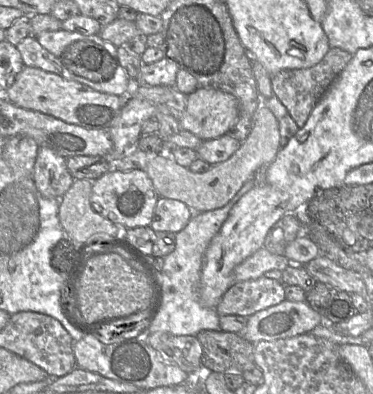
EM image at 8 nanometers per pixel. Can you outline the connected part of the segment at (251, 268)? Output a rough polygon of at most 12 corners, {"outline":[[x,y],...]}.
{"outline":[[262,247],[235,267],[236,282],[254,280],[291,262]]}

